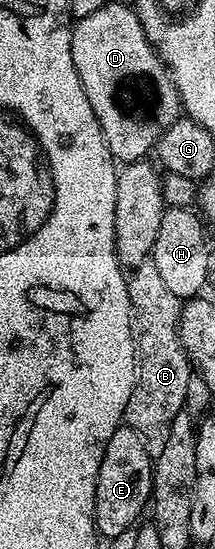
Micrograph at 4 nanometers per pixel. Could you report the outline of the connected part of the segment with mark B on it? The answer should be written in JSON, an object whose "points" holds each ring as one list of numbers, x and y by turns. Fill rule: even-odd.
{"points":[[143,262,130,273,127,279,127,291,131,297,131,321,135,332,137,347,137,373,135,387,129,396,129,404,123,417,125,425,133,428,152,456,158,456,169,440,173,420,184,413,187,405,185,391,189,388,189,376,193,367,179,335,179,317,183,311,183,302,173,296,157,272,155,263]]}

